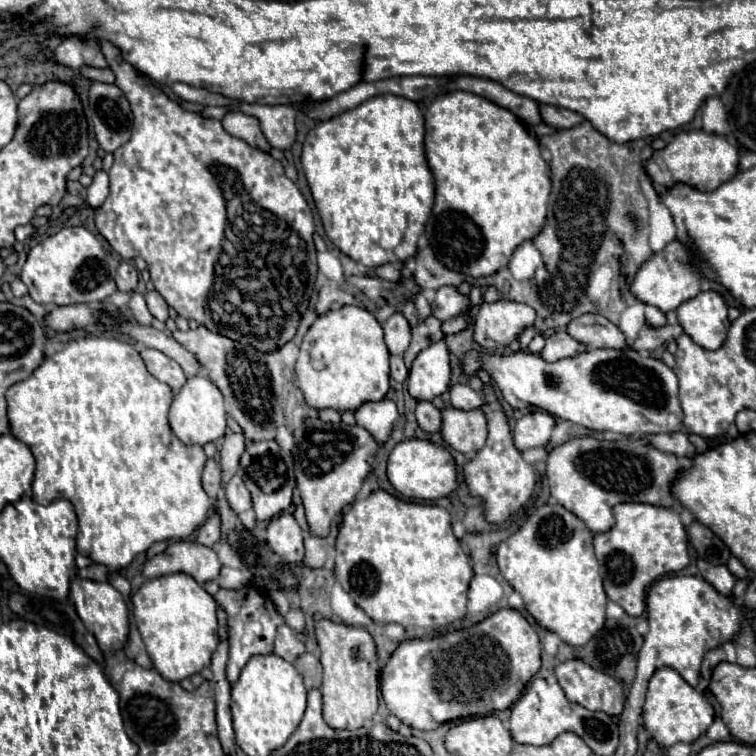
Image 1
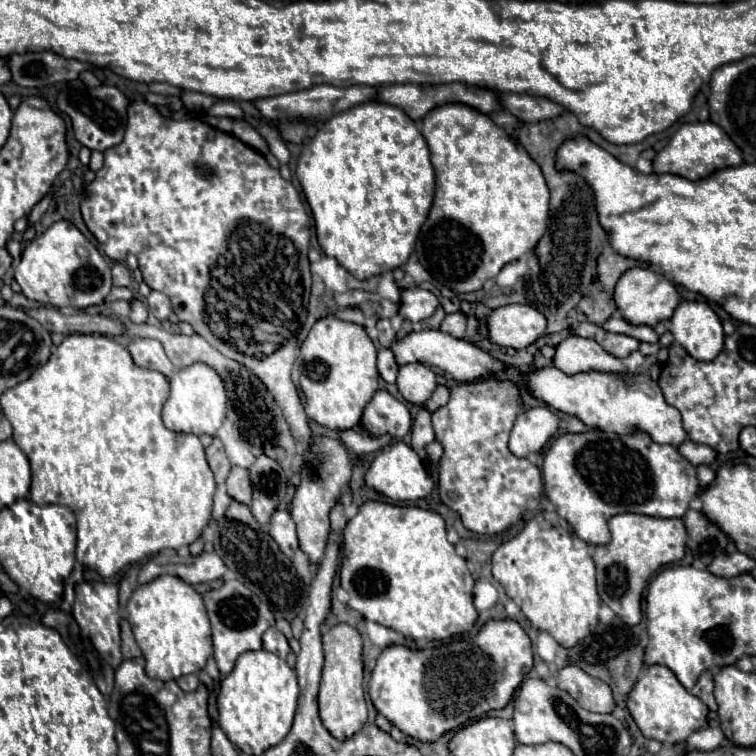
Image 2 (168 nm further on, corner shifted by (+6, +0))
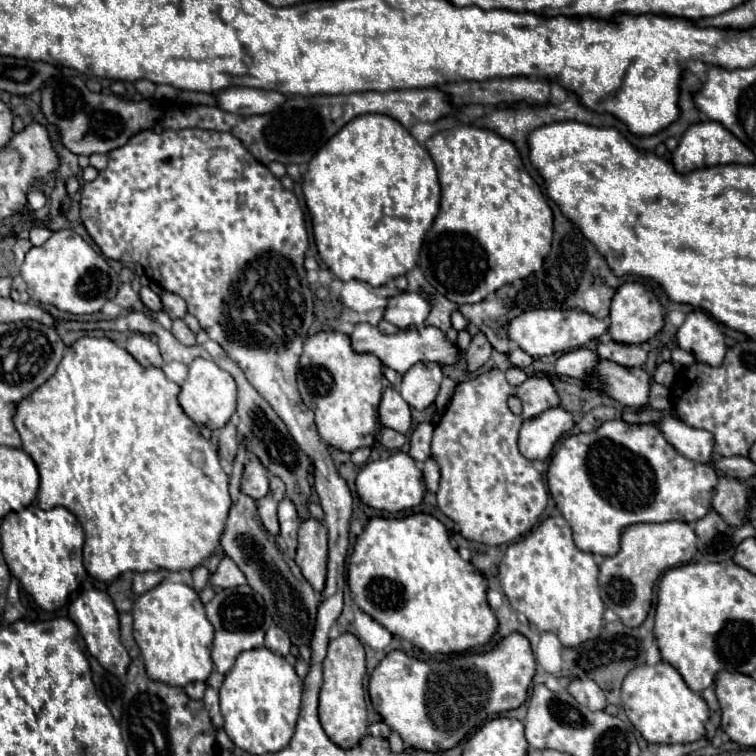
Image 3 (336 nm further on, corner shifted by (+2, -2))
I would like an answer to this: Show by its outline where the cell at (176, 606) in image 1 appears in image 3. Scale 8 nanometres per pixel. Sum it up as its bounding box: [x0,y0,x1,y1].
[134,579,214,687]

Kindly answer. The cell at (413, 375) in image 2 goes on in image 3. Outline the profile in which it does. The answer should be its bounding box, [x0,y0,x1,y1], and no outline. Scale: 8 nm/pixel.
[400,363,442,411]

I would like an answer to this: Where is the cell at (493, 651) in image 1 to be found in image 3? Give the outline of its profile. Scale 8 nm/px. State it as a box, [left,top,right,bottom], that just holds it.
[368,633,536,751]

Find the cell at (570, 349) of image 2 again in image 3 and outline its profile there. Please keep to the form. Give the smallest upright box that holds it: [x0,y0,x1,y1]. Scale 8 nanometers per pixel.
[582,357,650,407]

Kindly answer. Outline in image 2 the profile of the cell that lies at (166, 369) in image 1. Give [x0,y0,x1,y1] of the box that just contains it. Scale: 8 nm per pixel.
[128,337,174,377]

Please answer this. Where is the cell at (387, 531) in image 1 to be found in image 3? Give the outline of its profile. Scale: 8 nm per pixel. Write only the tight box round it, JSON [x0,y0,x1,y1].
[348,513,498,653]

